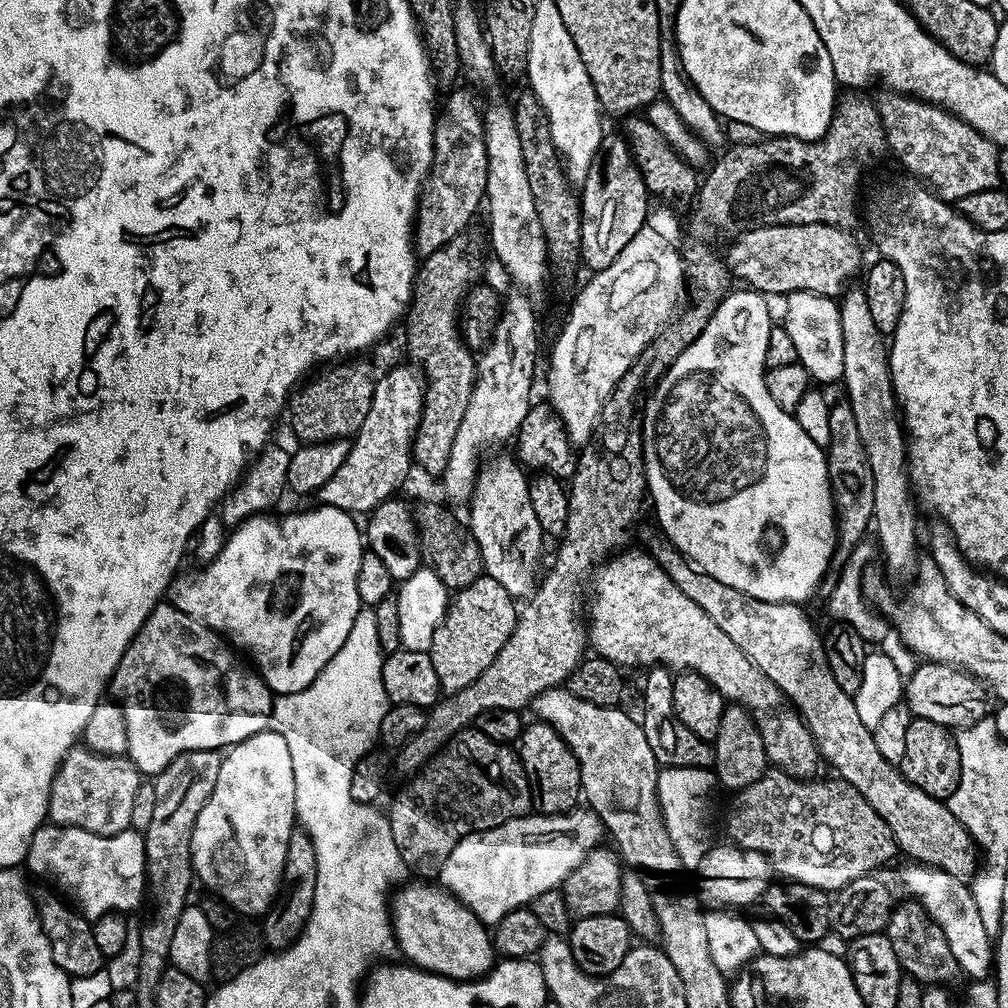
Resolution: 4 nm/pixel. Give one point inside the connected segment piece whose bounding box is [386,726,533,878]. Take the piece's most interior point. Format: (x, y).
(474, 784)

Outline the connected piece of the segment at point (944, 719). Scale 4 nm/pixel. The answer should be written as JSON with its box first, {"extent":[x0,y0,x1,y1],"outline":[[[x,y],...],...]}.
{"extent":[902,662,990,730],"outline":[[[920,662],[917,665],[912,677],[907,677],[902,697],[903,703],[915,719],[938,722],[949,730],[968,728],[974,722],[985,719],[987,712],[984,711],[988,708],[990,696],[976,677],[952,664]]]}

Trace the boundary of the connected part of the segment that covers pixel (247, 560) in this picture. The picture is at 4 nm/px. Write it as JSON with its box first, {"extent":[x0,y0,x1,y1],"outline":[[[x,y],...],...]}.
{"extent":[166,506,366,696],"outline":[[[316,506],[313,512],[292,512],[289,516],[282,517],[281,520],[272,515],[274,514],[251,516],[233,527],[227,533],[227,540],[218,556],[203,565],[197,576],[188,576],[185,580],[183,578],[173,580],[166,596],[175,608],[182,610],[187,616],[194,617],[195,620],[202,621],[207,628],[211,628],[213,632],[231,641],[237,649],[239,649],[238,647],[245,648],[252,655],[253,662],[256,663],[254,668],[260,679],[272,689],[273,693],[285,696],[309,688],[314,682],[314,678],[318,678],[318,674],[326,666],[326,662],[330,662],[330,658],[334,658],[334,654],[338,654],[338,650],[342,650],[342,642],[346,642],[346,634],[350,634],[350,626],[354,626],[354,618],[360,613],[362,607],[358,598],[358,562],[366,548],[362,543],[361,525],[359,528],[352,521],[355,520],[353,513],[344,512],[341,508]]]}

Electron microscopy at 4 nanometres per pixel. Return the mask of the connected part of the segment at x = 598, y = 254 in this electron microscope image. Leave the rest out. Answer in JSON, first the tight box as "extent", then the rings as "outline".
{"extent":[578,135,650,273],"outline":[[[605,135],[589,173],[578,192],[580,206],[580,258],[593,273],[610,267],[626,242],[646,227],[650,193],[623,135]]]}

